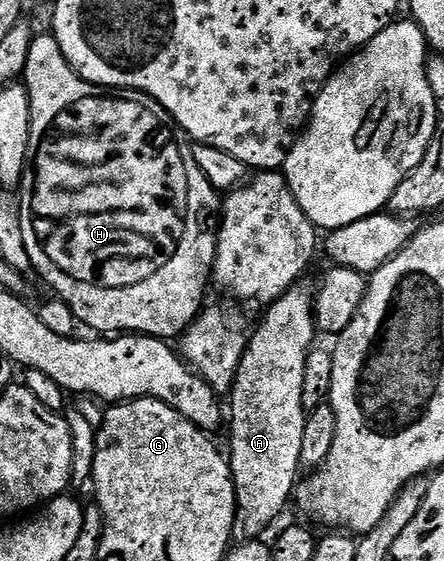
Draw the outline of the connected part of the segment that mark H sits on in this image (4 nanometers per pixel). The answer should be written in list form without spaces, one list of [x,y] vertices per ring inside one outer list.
[[[52,36],[35,37],[28,51],[28,63],[24,74],[26,90],[32,103],[32,135],[30,136],[30,161],[22,176],[18,213],[24,247],[28,251],[30,268],[39,273],[61,301],[71,309],[75,318],[82,321],[98,335],[145,335],[159,339],[181,338],[204,308],[202,300],[206,288],[212,285],[214,260],[218,254],[218,226],[220,213],[219,190],[204,179],[204,171],[196,167],[191,142],[174,124],[174,117],[162,108],[161,103],[139,89],[108,89],[86,81],[68,63],[60,51],[60,43]]]

